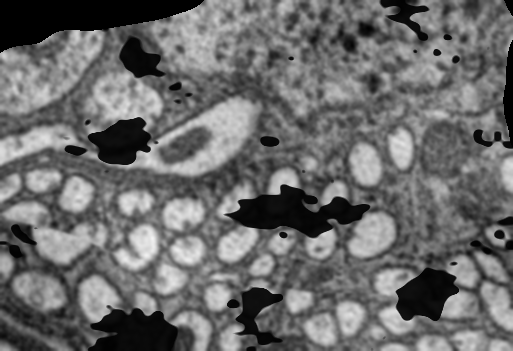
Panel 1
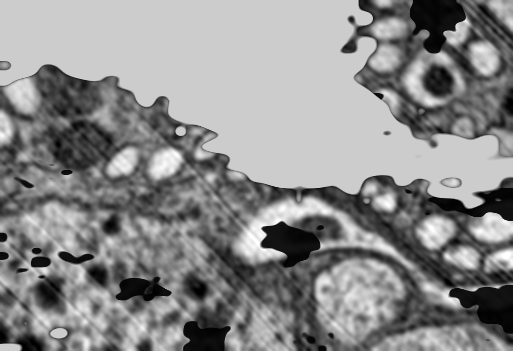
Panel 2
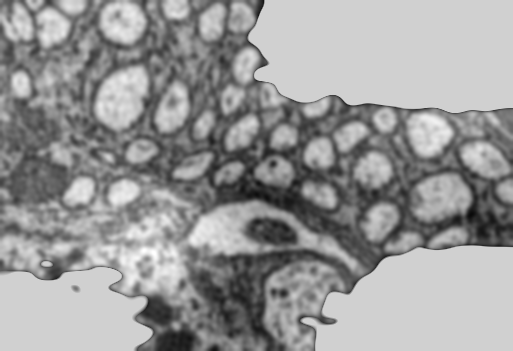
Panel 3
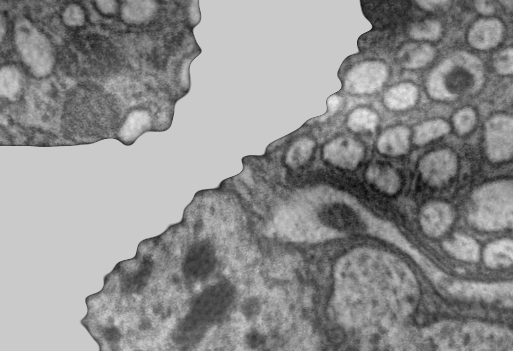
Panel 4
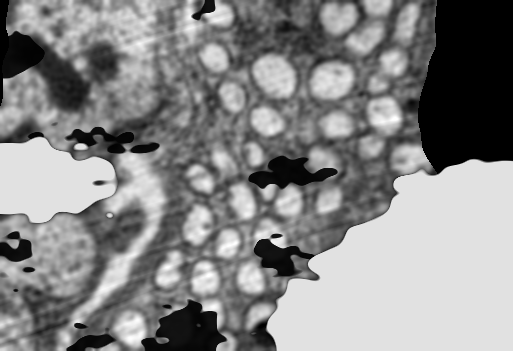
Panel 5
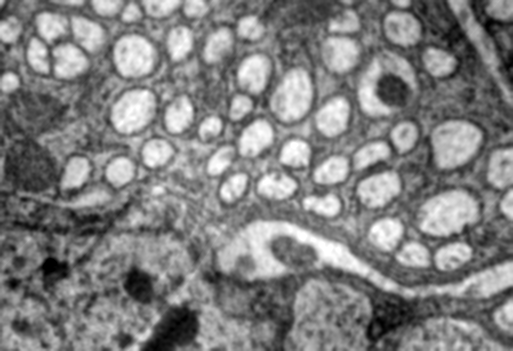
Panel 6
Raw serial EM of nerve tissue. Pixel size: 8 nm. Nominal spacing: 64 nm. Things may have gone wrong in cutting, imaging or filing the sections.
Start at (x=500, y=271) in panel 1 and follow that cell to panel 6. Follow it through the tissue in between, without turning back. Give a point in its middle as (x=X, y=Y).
(x=38, y=54)

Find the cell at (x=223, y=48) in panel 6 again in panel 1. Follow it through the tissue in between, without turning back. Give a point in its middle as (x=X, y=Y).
(x=351, y=315)

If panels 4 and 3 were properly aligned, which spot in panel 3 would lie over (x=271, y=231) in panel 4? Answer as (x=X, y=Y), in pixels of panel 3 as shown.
(x=201, y=243)

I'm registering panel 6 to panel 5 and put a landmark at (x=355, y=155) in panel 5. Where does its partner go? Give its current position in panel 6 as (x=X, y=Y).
(x=204, y=16)

